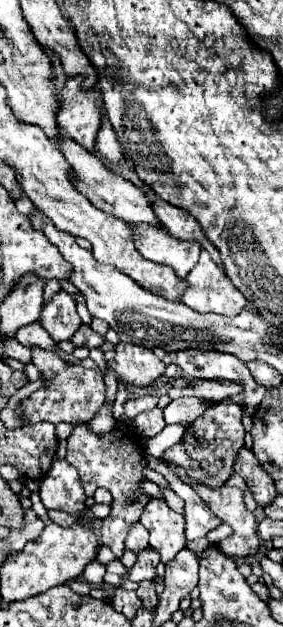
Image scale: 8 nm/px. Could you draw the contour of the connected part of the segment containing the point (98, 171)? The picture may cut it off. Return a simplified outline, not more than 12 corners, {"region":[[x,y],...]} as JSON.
{"region":[[62,138],[76,188],[130,224],[162,226],[150,198]]}

